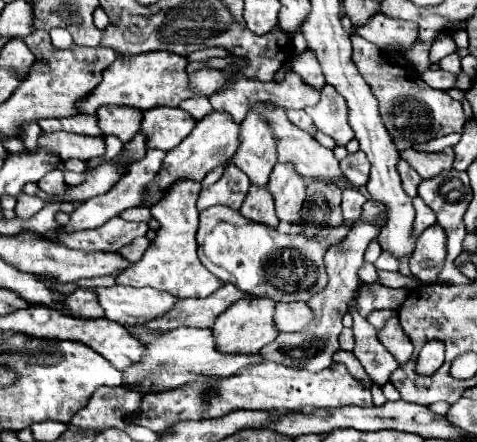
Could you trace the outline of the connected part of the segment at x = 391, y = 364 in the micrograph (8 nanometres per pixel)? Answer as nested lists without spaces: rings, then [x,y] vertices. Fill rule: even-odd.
[[[356,302],[350,304],[350,314],[354,318],[352,330],[354,330],[354,338],[356,338],[356,346],[352,352],[360,360],[360,364],[372,378],[372,382],[378,386],[384,386],[388,382],[390,374],[394,372],[394,368],[398,366],[398,362],[380,344],[376,330],[368,324],[368,320],[362,318],[360,314],[356,314]]]

